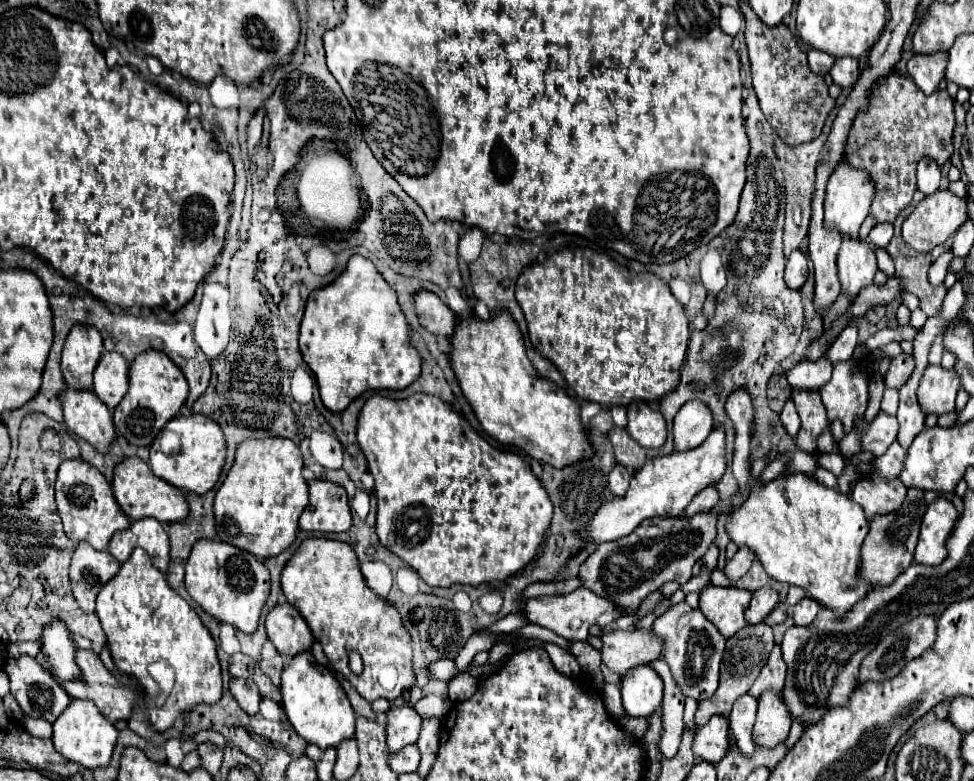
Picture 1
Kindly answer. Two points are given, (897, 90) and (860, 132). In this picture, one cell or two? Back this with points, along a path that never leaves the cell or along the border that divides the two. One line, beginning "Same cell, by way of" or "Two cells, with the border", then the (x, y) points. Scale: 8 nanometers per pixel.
Same cell, by way of (890, 99), (870, 132)

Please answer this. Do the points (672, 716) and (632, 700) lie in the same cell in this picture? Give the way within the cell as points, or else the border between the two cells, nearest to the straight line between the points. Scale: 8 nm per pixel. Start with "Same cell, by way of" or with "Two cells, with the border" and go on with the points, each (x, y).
Two cells, with the border (648, 665), (663, 680), (664, 699), (662, 706)

